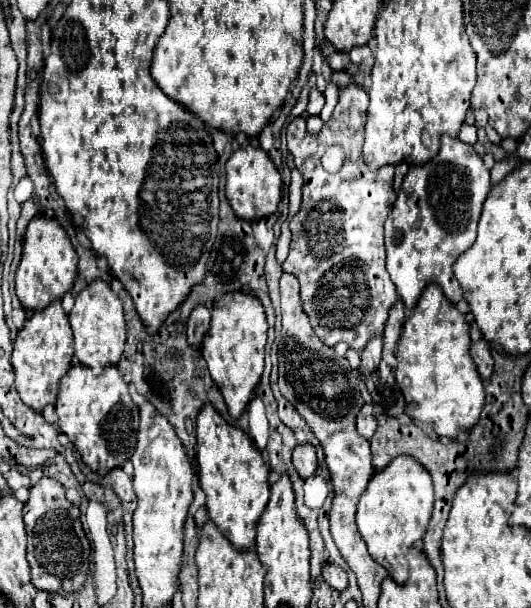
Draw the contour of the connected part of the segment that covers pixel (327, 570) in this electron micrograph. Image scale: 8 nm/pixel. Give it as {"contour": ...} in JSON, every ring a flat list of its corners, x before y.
{"contour":[[329,562,323,564,321,574,323,574,325,582,327,582,331,588,335,588,335,590,339,590,339,592,343,592,343,590,347,588,347,574,345,574,345,570,339,568,337,564,329,564]]}

